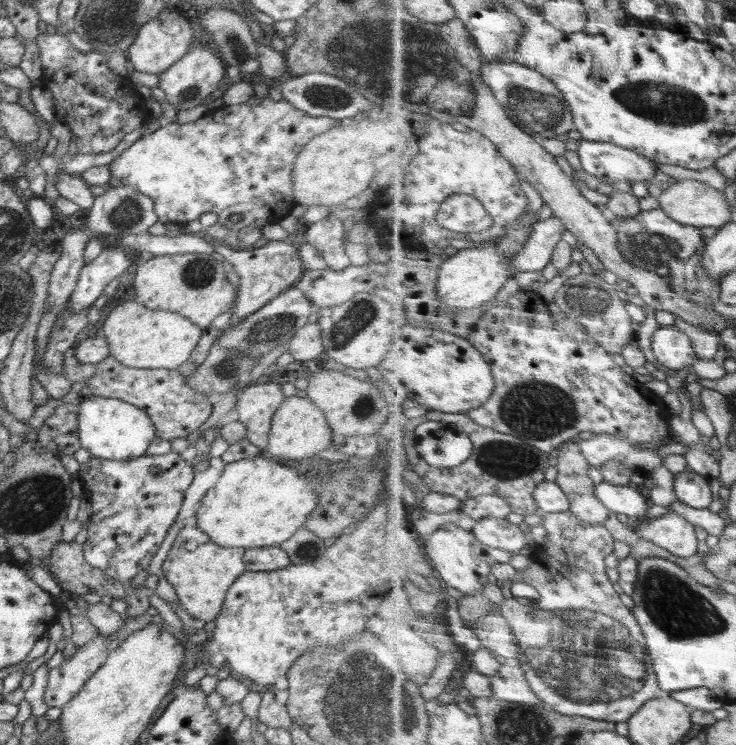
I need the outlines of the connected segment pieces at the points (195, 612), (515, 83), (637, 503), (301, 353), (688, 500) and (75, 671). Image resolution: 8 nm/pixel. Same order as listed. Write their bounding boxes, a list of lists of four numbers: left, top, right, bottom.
[[162,526,246,623],[483,55,577,139],[596,480,652,518],[287,320,325,360],[675,470,714,509],[44,633,110,708]]

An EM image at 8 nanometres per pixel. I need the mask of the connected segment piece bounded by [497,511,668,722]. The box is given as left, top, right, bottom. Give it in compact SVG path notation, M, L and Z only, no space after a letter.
M571 511L541 513L543 527L547 529L547 546L537 547L532 555L533 563L520 570L514 581L526 582L538 590L540 601L531 605L520 604L512 594L512 586L506 592L506 602L497 610L512 624L514 634L521 639L522 650L516 657L517 664L528 672L532 690L549 708L570 716L587 716L608 722L627 722L646 703L668 696L655 673L654 657L645 630L628 608L620 594L614 590L614 582L608 578L606 558L614 554L616 538L604 524L584 522Z

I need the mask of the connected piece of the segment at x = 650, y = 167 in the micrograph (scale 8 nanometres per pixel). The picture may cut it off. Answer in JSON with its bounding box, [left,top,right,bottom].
[577,139,659,182]

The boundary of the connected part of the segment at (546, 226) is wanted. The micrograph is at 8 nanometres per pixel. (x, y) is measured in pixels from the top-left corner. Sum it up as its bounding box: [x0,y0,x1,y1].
[511,216,567,274]

